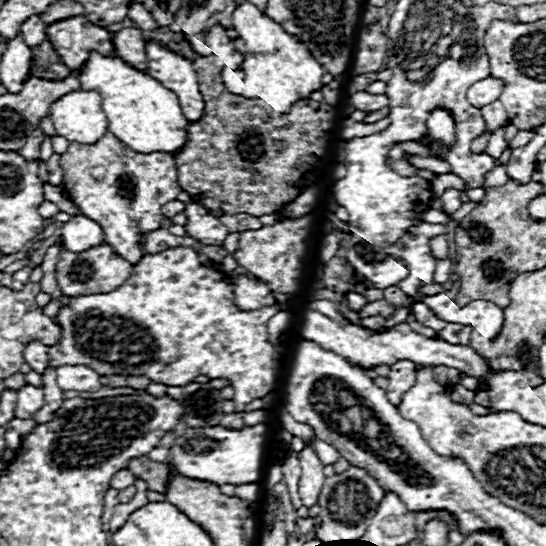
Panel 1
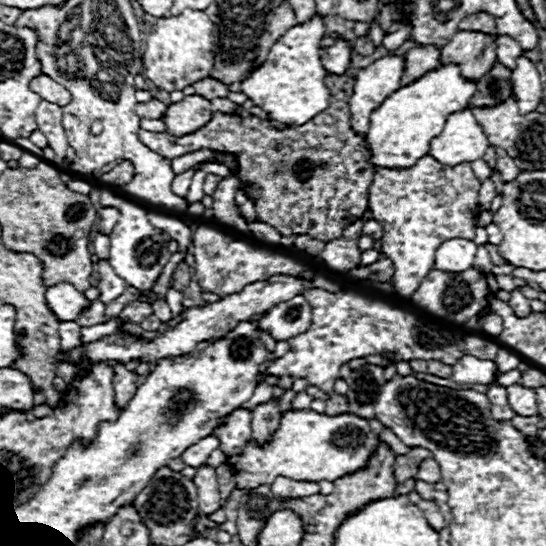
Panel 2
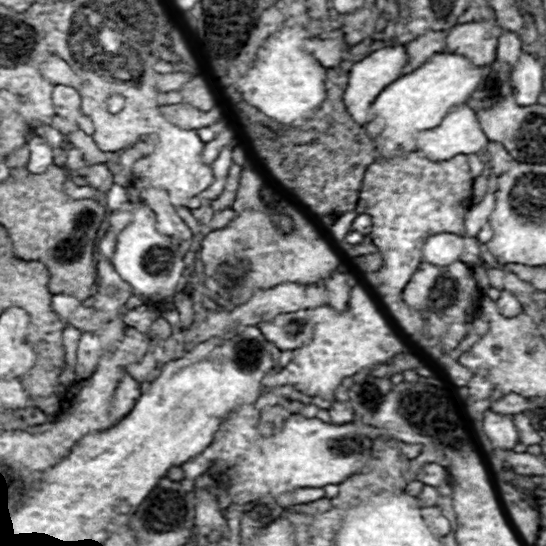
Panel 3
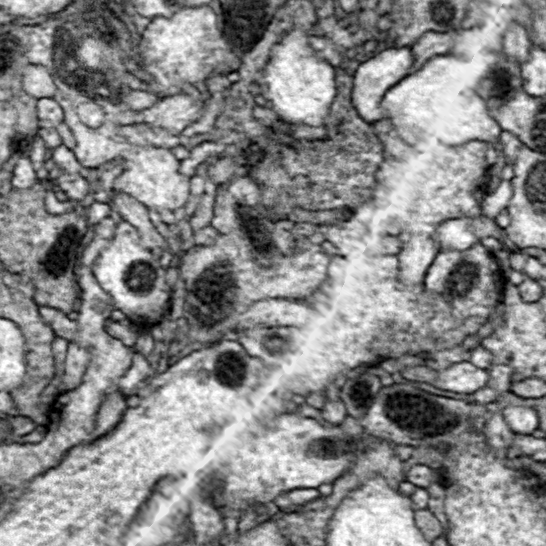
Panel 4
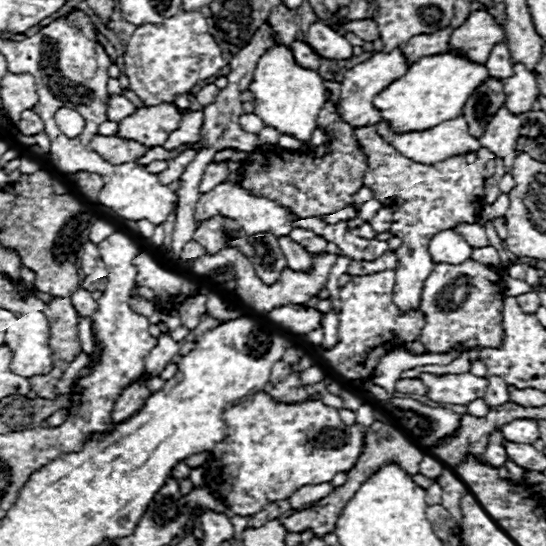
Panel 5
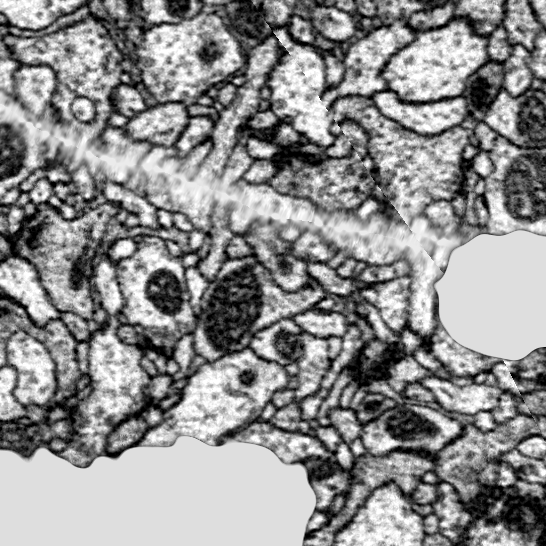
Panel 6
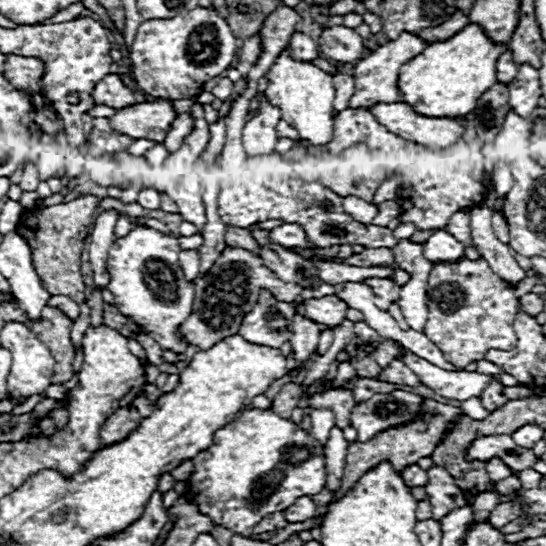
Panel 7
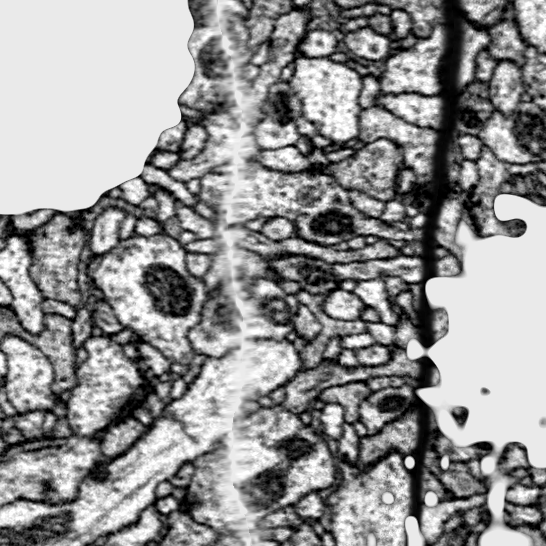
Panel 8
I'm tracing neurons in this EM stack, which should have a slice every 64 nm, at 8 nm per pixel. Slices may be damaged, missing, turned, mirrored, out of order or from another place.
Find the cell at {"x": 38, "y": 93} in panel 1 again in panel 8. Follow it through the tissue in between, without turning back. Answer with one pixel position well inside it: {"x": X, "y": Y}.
{"x": 528, "y": 137}

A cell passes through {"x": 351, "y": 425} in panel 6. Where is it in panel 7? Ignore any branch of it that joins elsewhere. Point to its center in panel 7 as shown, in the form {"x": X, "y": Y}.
{"x": 341, "y": 402}

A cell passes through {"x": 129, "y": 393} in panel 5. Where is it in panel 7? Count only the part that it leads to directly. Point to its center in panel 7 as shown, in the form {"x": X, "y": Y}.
{"x": 120, "y": 425}

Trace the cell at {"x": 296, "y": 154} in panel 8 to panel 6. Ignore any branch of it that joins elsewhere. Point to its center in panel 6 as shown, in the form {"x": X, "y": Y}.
{"x": 261, "y": 171}

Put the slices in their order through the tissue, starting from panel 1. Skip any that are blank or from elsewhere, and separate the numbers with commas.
1, 2, 3, 4, 5, 6, 7, 8

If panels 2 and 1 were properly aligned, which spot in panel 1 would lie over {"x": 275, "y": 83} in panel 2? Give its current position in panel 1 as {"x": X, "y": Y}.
{"x": 288, "y": 77}

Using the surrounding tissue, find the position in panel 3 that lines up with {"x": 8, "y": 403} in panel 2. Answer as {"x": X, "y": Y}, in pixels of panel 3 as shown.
{"x": 8, "y": 410}

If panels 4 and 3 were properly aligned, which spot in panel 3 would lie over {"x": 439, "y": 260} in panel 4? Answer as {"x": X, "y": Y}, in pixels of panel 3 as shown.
{"x": 418, "y": 277}

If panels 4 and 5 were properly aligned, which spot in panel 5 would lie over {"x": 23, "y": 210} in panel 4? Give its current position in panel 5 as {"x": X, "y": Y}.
{"x": 31, "y": 192}

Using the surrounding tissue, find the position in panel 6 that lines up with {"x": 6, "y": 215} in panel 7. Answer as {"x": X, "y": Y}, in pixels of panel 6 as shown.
{"x": 13, "y": 230}

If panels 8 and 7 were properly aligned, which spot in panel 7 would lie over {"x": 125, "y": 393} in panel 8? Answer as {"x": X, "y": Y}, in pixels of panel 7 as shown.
{"x": 125, "y": 387}

